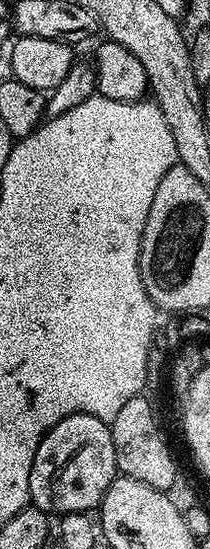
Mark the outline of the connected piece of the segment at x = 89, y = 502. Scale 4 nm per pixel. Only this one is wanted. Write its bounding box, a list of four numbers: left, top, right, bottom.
[29,412,118,514]

